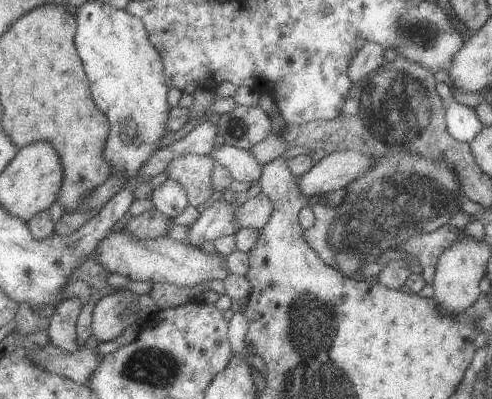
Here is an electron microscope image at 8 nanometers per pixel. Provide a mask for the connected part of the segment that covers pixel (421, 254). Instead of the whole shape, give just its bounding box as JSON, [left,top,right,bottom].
[395,223,460,284]

